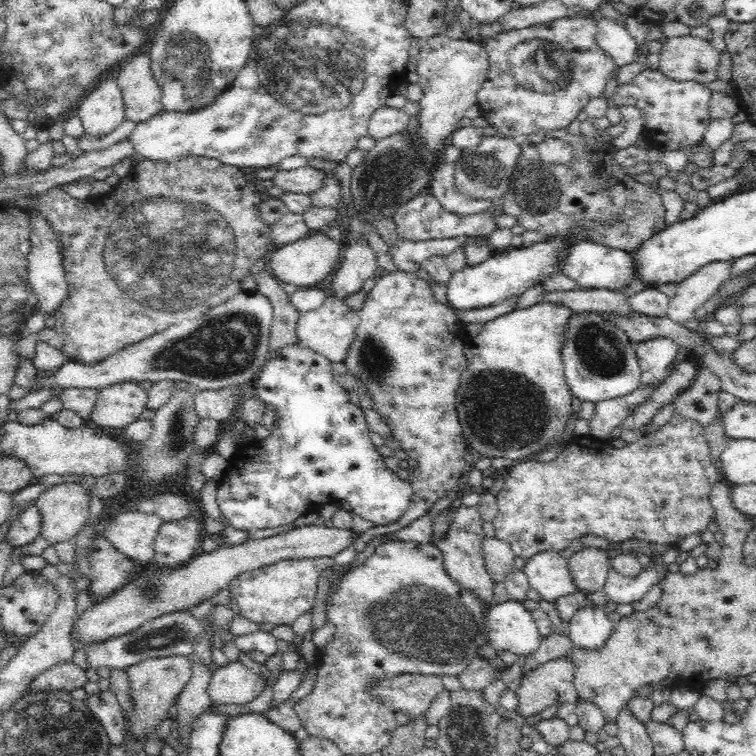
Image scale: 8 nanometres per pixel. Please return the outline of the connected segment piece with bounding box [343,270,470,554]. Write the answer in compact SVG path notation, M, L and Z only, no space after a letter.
M406 271L383 272L376 278L376 286L367 293L362 308L359 308L359 325L352 344L348 347L343 360L348 372L363 384L365 392L373 402L373 409L382 416L390 429L390 436L403 448L404 457L416 460L418 464L410 470L409 484L414 493L408 511L396 522L387 526L378 526L362 532L355 541L357 554L363 552L375 536L385 536L401 530L433 509L439 499L445 498L450 491L457 489L463 475L464 454L469 450L464 433L454 407L456 388L460 386L460 374L469 365L464 356L464 338L462 330L465 324L458 319L452 307L440 303L432 294L429 283L421 280L414 273Z

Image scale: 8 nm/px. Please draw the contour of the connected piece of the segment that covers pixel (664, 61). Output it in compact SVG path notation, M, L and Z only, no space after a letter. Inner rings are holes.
M691 35L670 38L663 44L659 54L660 65L658 71L671 80L679 82L696 81L706 85L717 79L719 52L712 47L711 42L702 40L702 38Z

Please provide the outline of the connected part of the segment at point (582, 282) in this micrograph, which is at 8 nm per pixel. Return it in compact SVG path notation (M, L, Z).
M580 239L573 243L568 241L567 244L569 245L565 250L565 257L559 262L559 270L562 271L563 275L574 280L579 288L624 292L624 288L628 287L636 279L636 275L633 273L635 271L635 260L633 260L630 253L617 248L607 247L603 244L596 244L595 242L580 241Z

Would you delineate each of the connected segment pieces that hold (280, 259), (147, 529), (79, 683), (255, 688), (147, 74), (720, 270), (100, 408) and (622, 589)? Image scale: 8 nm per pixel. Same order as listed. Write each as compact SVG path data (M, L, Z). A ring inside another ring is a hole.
M313 232L310 236L296 242L273 248L270 254L270 268L273 278L281 283L296 285L298 288L309 289L316 282L324 280L338 267L341 260L342 243L333 240L325 233Z
M127 511L121 513L114 521L108 522L108 528L104 530L103 538L108 540L118 552L135 561L145 561L152 566L155 554L154 544L157 533L165 523L156 514L144 514L142 512Z
M78 659L72 662L60 662L38 675L30 684L27 690L32 692L70 692L75 688L83 688L88 682L85 673L86 666Z
M240 661L220 666L208 684L212 704L244 704L260 696L263 690L264 679L250 672Z
M136 54L115 72L125 106L125 120L142 123L162 108L162 89L154 81L150 56Z
M733 261L708 263L680 282L675 296L669 300L666 310L668 318L680 325L694 319L696 310L731 278L732 263Z
M120 382L98 391L97 401L89 419L101 428L124 428L131 422L140 419L140 413L147 408L148 393L138 382Z
M656 558L651 567L642 568L642 572L634 577L622 576L614 568L609 567L603 591L608 596L608 600L616 602L616 604L636 602L644 597L651 586L662 580L664 574L668 573L667 567Z

